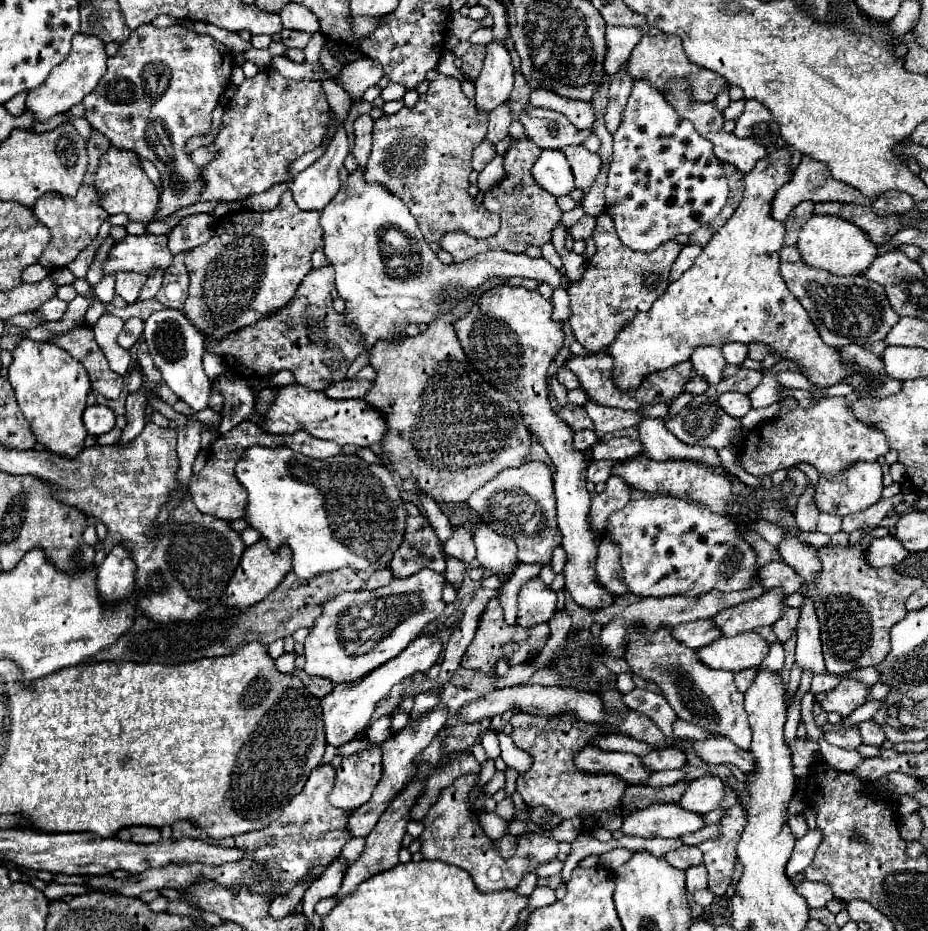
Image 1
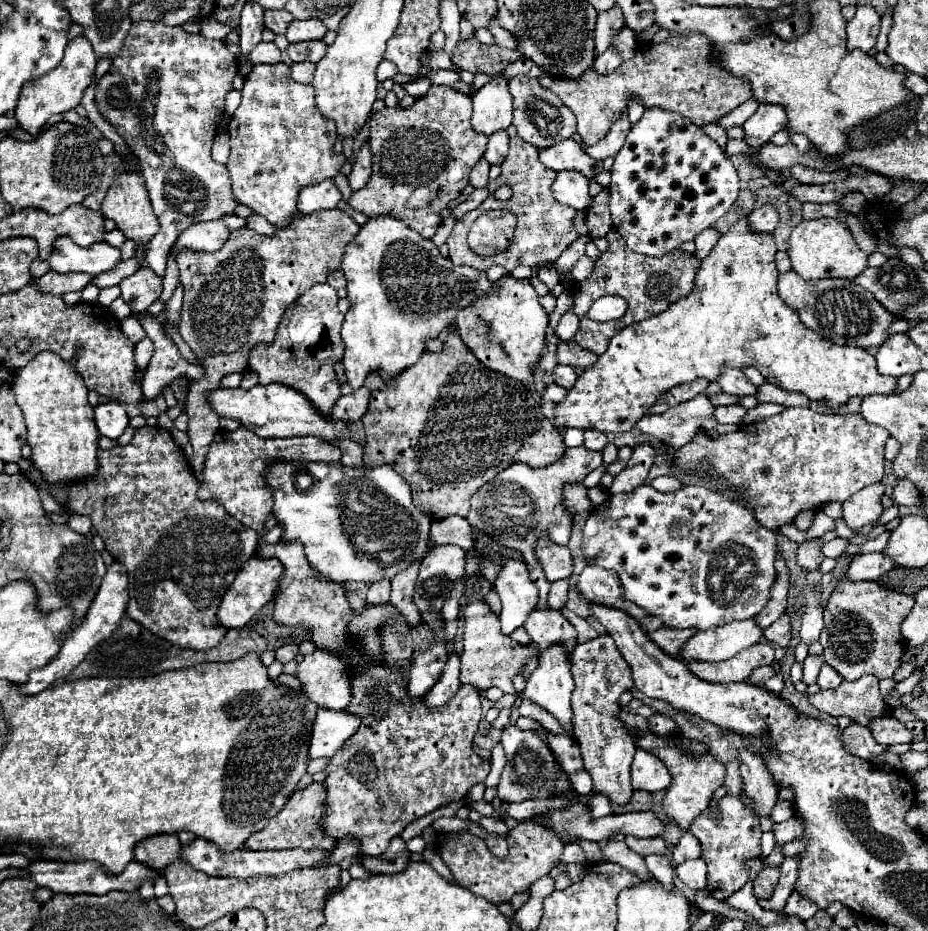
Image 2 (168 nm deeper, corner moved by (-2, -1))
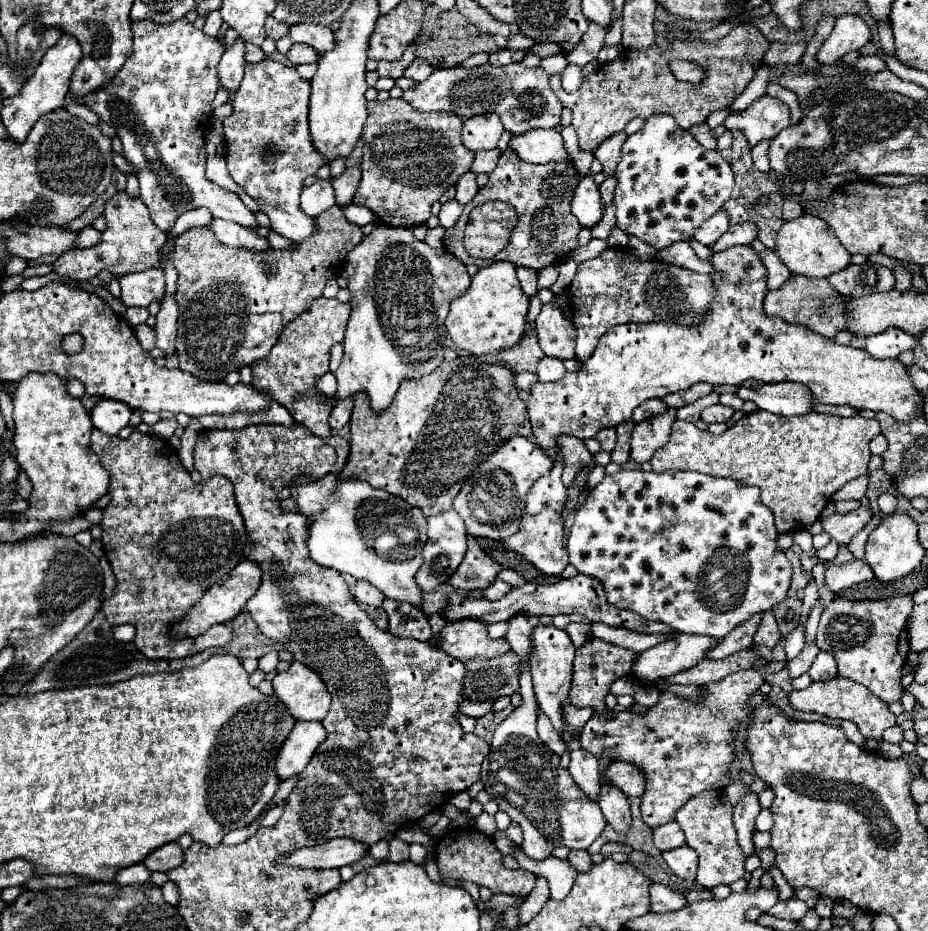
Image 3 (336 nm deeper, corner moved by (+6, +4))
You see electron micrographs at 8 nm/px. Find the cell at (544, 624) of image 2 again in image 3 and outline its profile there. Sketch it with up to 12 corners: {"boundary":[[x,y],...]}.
{"boundary":[[537,625],[531,657],[539,709],[563,735],[575,647]]}

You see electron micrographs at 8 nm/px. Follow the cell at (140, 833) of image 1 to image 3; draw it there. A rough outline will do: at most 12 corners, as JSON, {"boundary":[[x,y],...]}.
{"boundary":[[177,843],[163,845],[143,863],[167,873],[183,863]]}

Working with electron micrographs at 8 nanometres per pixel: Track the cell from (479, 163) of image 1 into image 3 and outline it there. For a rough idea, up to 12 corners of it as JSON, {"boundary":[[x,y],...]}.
{"boundary":[[475,173],[457,183],[455,201],[467,205],[477,193]]}

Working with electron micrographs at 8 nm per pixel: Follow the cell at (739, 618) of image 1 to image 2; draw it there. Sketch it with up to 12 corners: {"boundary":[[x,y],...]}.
{"boundary":[[755,618],[697,632],[681,660],[719,662],[761,640]]}

